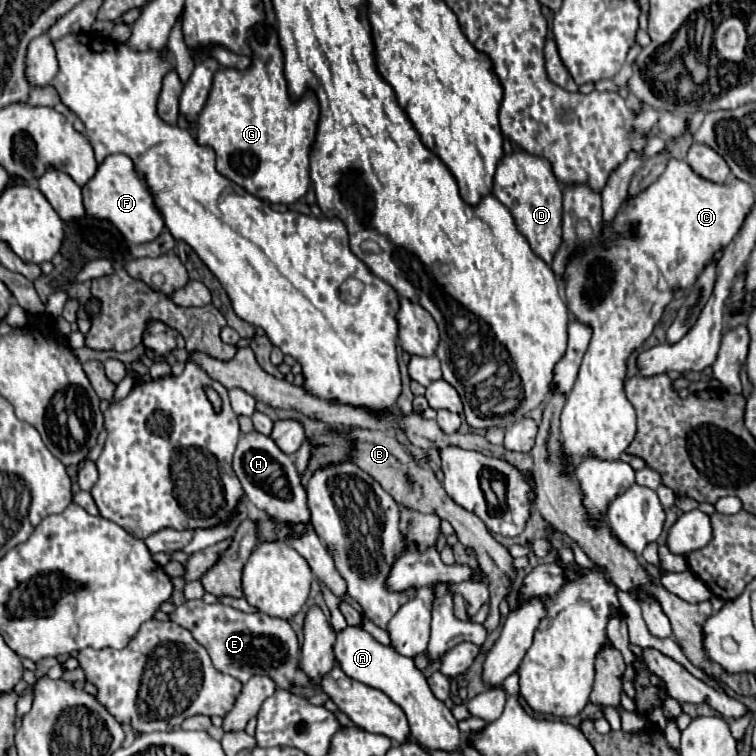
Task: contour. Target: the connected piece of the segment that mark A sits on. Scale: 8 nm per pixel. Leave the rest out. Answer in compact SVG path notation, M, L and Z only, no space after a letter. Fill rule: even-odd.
M346 627L336 633L334 643L334 659L336 665L342 667L342 671L364 685L370 685L374 689L384 691L394 703L398 703L410 725L410 733L416 737L418 743L422 743L428 749L438 751L460 751L462 747L462 735L458 729L458 721L454 719L452 711L432 695L424 673L416 667L414 659L400 655L394 647L378 643L368 631L360 627Z

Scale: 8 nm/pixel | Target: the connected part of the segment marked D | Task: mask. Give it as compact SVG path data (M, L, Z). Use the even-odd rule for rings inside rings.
M522 149L504 155L494 177L492 193L506 205L520 229L520 233L528 239L532 251L542 257L548 265L562 245L562 187L552 171L552 163L548 159L530 155Z

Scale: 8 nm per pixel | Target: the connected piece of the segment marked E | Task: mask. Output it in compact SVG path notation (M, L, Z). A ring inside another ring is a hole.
M202 599L186 601L180 605L170 619L180 627L192 631L194 639L206 647L214 667L220 673L232 675L246 683L252 675L266 673L276 681L278 687L290 689L290 685L310 685L308 677L298 667L298 639L286 619L270 617L266 613L242 613L230 605L214 603L206 605Z

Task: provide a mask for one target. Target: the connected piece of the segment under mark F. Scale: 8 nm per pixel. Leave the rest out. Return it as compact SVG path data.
M110 155L104 159L104 163L98 165L98 171L90 183L82 187L84 195L84 207L86 213L98 219L112 221L120 233L126 237L128 243L140 245L156 239L160 231L164 229L162 215L154 207L152 195L144 183L144 179L134 171L132 161L126 155Z

